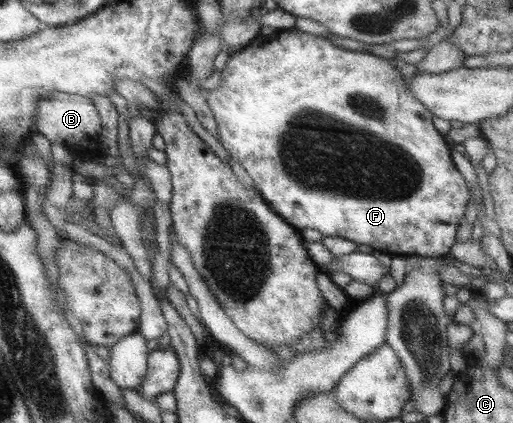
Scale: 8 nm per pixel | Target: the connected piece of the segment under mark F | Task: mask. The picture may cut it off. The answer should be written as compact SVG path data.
M292 28L273 30L270 35L260 34L237 55L228 58L222 74L221 87L207 91L206 95L206 101L219 127L220 138L217 140L227 150L229 156L242 165L251 176L255 190L266 200L271 209L291 226L300 231L315 229L324 236L339 236L357 244L368 244L374 248L374 251L392 255L441 257L450 252L457 238L459 220L465 217L472 194L465 178L453 162L452 149L445 141L445 137L433 125L434 114L429 112L427 107L420 103L406 87L404 77L397 68L393 67L390 59L367 51L348 50L336 46L325 37Z

